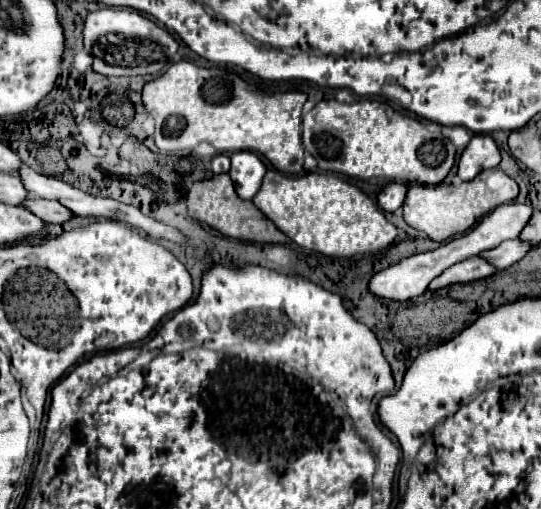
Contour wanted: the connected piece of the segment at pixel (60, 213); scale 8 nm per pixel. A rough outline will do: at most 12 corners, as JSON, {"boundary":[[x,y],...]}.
{"boundary":[[29,196],[23,204],[43,222],[61,224],[73,216],[55,200]]}

